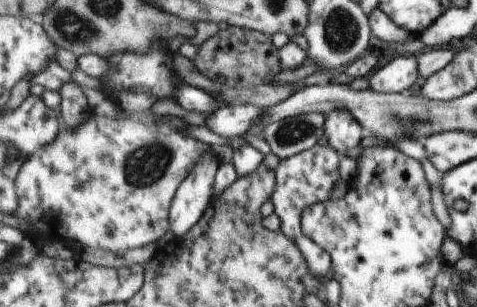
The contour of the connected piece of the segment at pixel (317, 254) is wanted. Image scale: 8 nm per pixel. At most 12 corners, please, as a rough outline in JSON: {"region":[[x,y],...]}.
{"region":[[316,145],[282,160],[271,201],[280,231],[316,277],[330,254],[304,234],[308,207],[332,199],[341,158]]}

